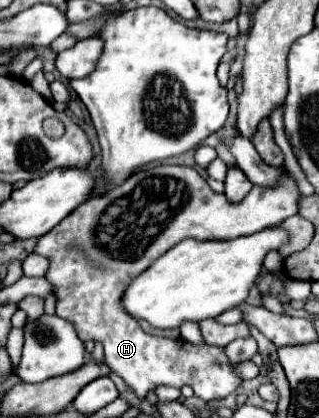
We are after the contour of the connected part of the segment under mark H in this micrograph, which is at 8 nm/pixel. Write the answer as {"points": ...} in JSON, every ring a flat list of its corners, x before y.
{"points":[[157,165,145,171,133,173,121,185,111,189,105,195,95,195,81,207,77,207,69,217,65,217,57,227,37,239,33,253,43,255,49,259,49,269,45,279,53,285,57,297,57,315,69,321,81,341,101,341,105,347,105,363,129,385,139,399,145,399,147,391,157,389,159,385,171,385,181,389,183,385,193,387,195,397,203,401,225,399,233,393,243,379,235,371,237,363,233,365,225,355,223,347,213,347,207,343,189,343,183,339,165,339,147,335,139,323,123,309,121,297,131,281,141,275,147,267,151,267,163,253,167,253,179,241,193,237,193,239,235,239,241,235,251,235,267,227,281,225,287,217,295,215,299,209,299,197,295,177,283,169,277,187,259,187,253,185,249,195,239,201,231,203,225,195,215,193,207,181,193,169,193,167,175,167,175,165]]}

